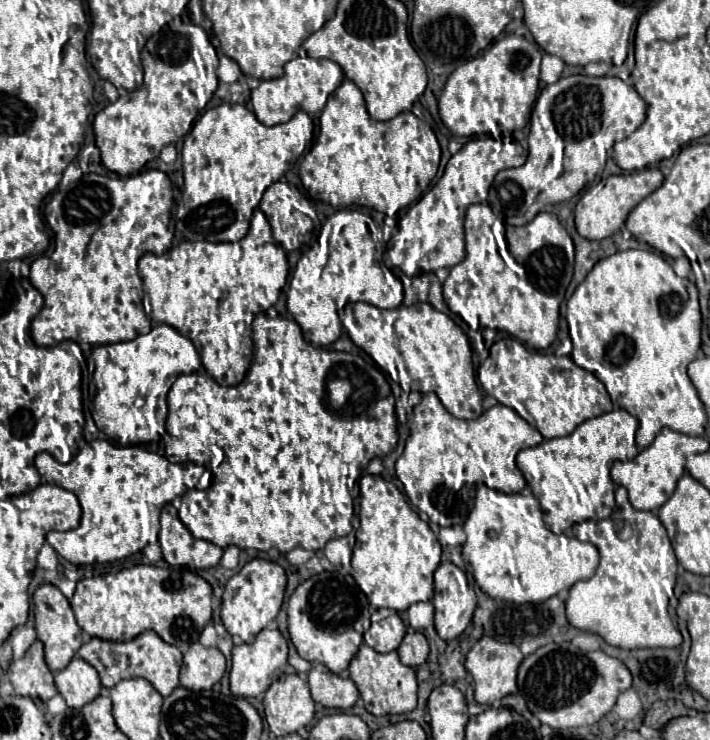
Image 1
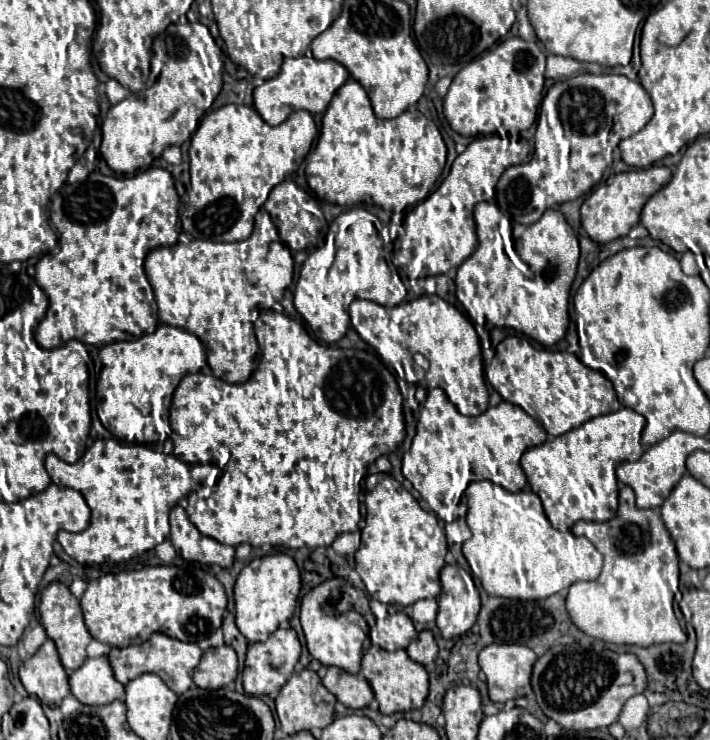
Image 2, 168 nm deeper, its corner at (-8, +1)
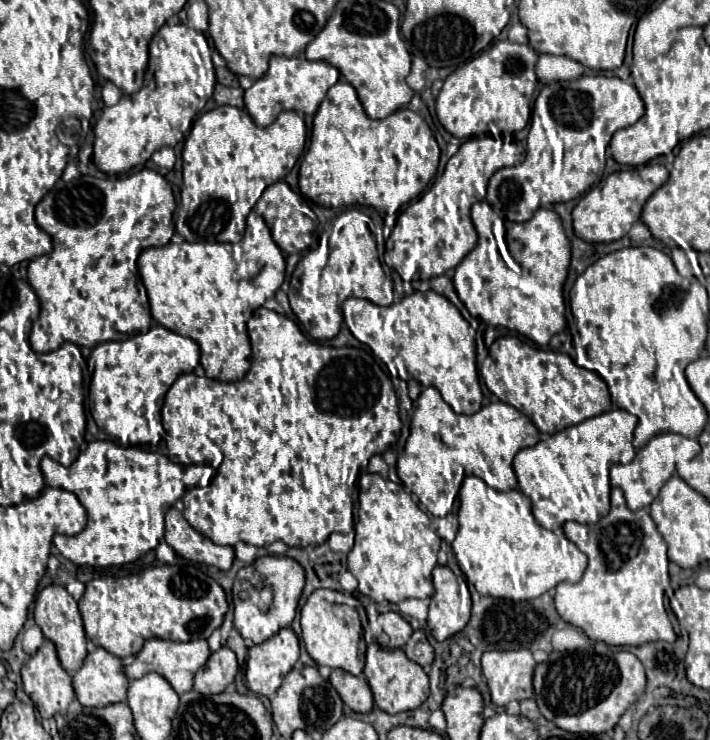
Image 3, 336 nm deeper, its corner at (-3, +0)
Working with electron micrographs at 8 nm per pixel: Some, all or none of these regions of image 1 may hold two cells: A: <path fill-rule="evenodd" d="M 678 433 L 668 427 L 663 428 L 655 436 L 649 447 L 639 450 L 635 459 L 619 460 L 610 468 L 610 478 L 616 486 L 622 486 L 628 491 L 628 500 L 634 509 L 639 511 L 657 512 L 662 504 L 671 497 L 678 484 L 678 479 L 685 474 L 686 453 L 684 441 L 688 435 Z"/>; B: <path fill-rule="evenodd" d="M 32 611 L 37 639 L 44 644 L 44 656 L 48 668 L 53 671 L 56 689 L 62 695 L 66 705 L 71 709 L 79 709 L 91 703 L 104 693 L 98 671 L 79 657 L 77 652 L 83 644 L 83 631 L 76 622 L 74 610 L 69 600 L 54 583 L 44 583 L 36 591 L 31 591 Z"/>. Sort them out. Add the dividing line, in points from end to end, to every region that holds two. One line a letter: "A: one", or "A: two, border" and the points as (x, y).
A: one
B: two, border (76, 653), (67, 665), (54, 674)

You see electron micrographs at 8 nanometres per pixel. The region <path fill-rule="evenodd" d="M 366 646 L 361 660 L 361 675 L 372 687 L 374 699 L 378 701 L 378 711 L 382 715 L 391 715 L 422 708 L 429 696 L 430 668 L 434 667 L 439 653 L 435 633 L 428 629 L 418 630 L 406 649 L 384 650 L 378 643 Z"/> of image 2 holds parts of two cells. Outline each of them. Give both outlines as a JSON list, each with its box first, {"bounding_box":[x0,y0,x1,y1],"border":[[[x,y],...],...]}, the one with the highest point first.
[{"bounding_box":[405,629,439,669],"border":[[[428,629],[418,630],[415,639],[412,639],[405,652],[414,662],[418,662],[428,669],[434,667],[439,653],[435,633]]]},{"bounding_box":[361,643,430,715],"border":[[[378,643],[366,646],[365,654],[361,660],[361,675],[372,687],[374,699],[378,701],[378,711],[382,715],[391,715],[422,708],[429,696],[430,670],[414,662],[405,652],[405,649],[394,651],[384,650]]]}]

